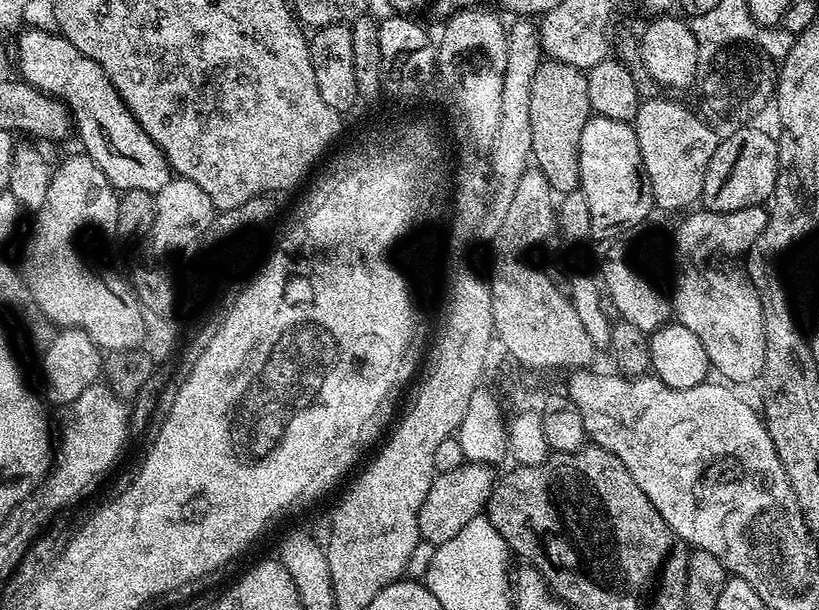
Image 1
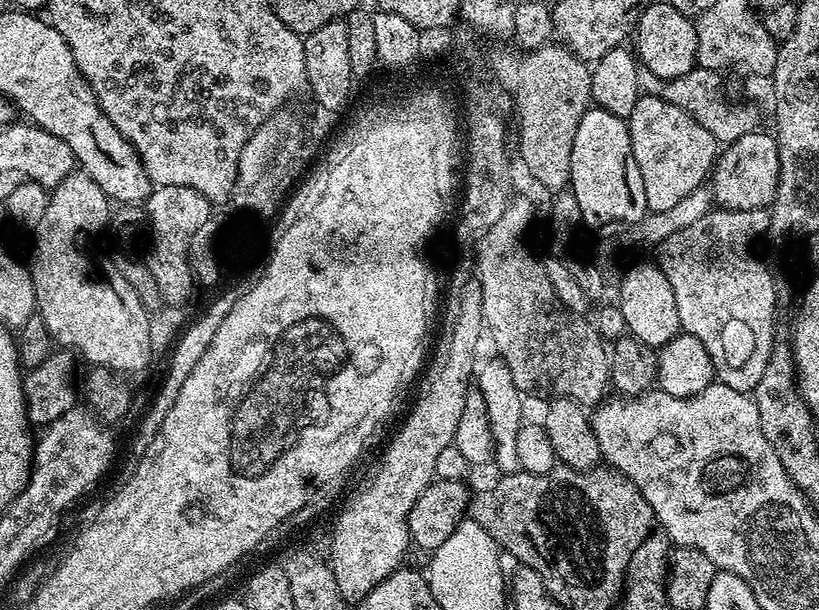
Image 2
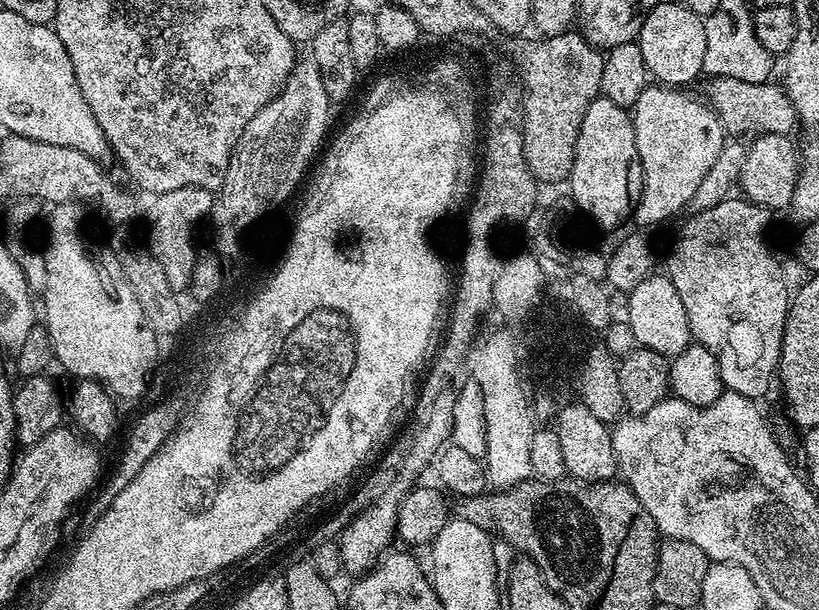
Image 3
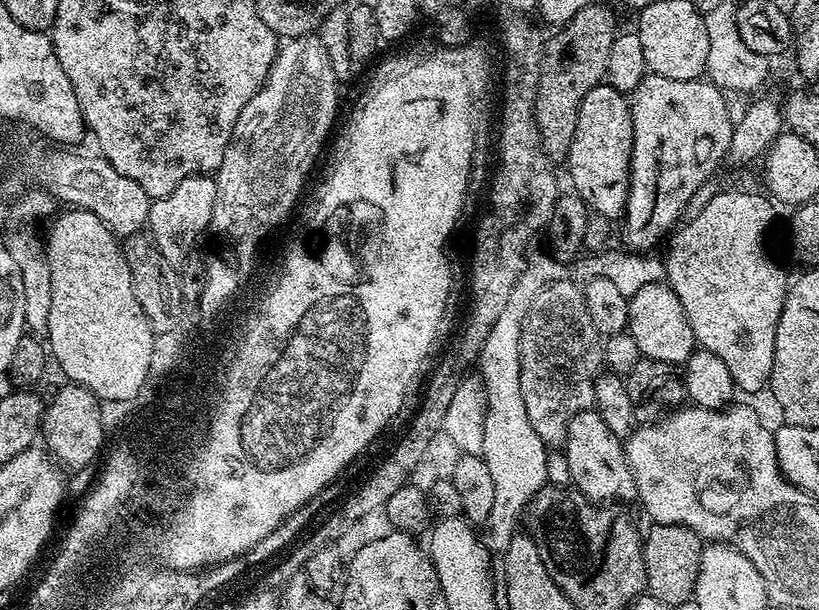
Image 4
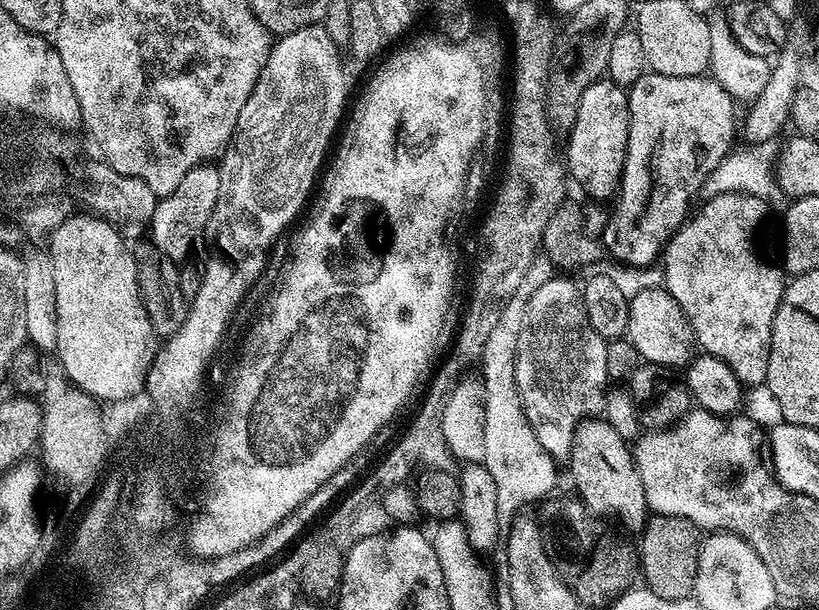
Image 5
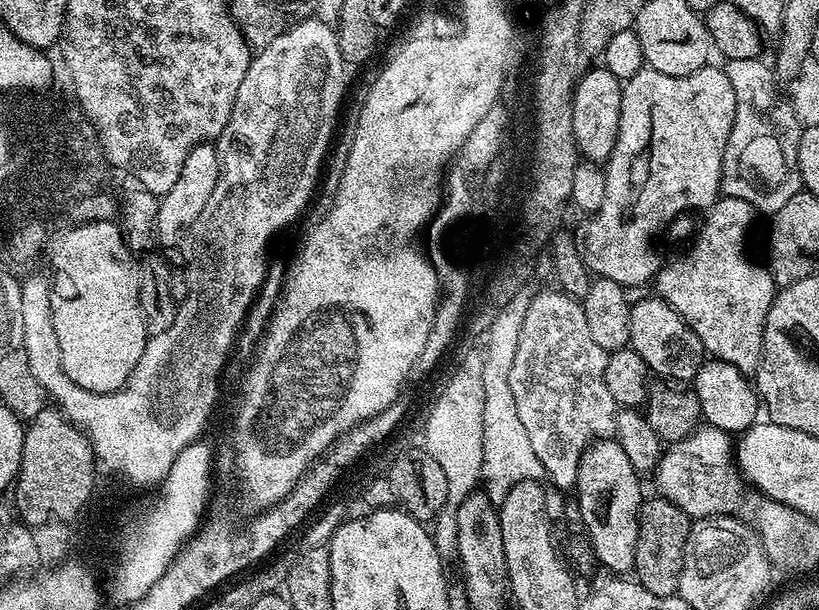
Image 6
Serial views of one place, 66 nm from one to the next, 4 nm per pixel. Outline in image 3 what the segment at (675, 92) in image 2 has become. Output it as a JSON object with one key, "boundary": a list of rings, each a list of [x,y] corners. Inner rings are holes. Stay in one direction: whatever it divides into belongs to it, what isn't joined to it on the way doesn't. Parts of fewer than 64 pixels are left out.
{"boundary":[[[713,75],[705,86],[703,97],[710,103],[710,107],[723,125],[724,131],[730,136],[747,136],[746,134],[766,134],[778,133],[780,135],[791,135],[792,130],[799,125],[799,116],[794,110],[793,103],[790,102],[787,92],[781,85],[772,84],[773,82],[748,83],[726,75]]]}

